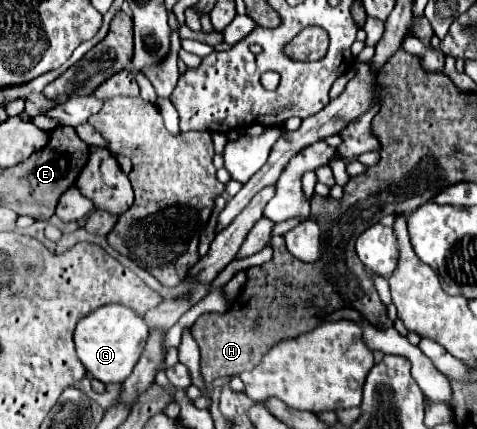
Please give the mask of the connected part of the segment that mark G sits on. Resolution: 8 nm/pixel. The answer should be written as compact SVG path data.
M108 304L94 310L78 322L74 332L76 354L86 368L86 374L104 384L118 384L130 376L132 368L136 366L142 354L146 338L148 326L144 324L144 320L134 310L122 304Z

